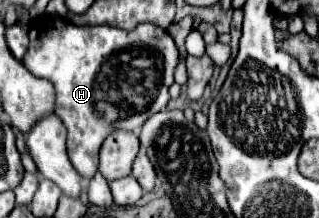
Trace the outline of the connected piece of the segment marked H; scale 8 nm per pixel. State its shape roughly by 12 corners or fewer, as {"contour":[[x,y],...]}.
{"contour":[[33,23],[21,63],[57,91],[85,179],[169,103],[171,35]]}

